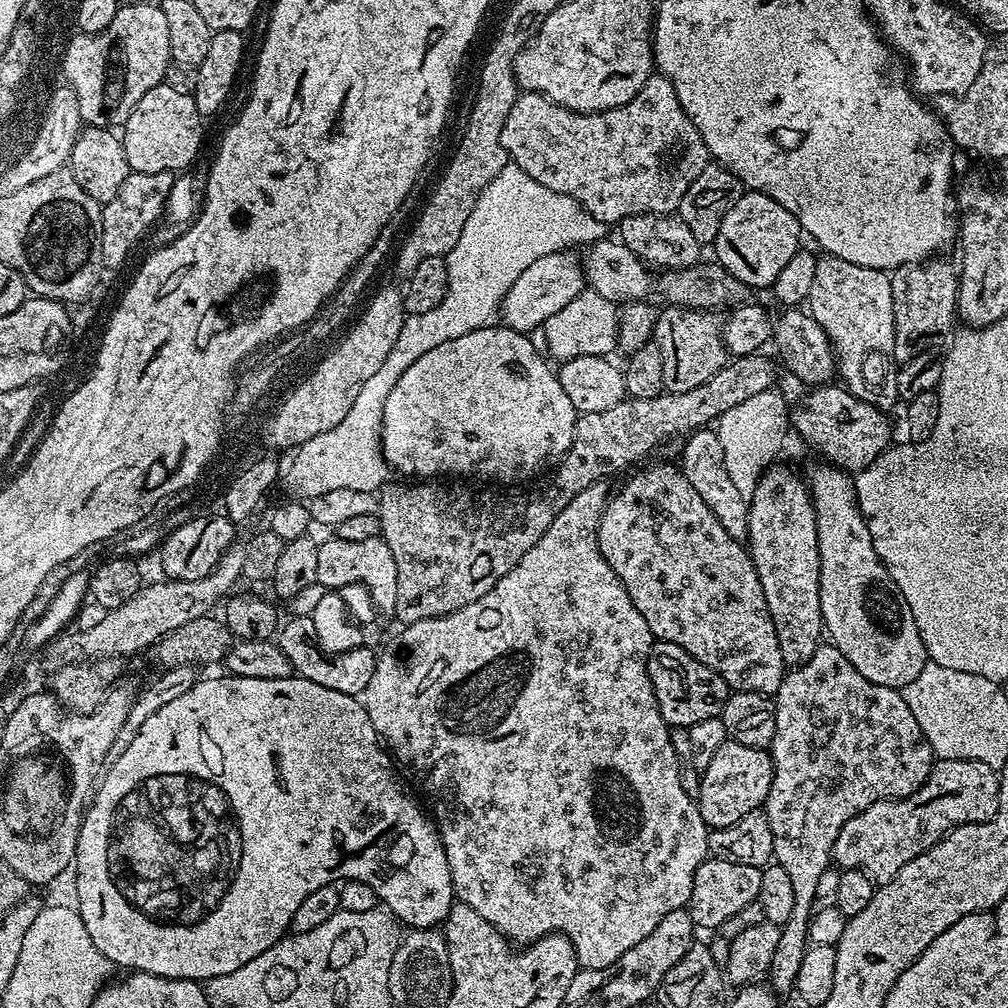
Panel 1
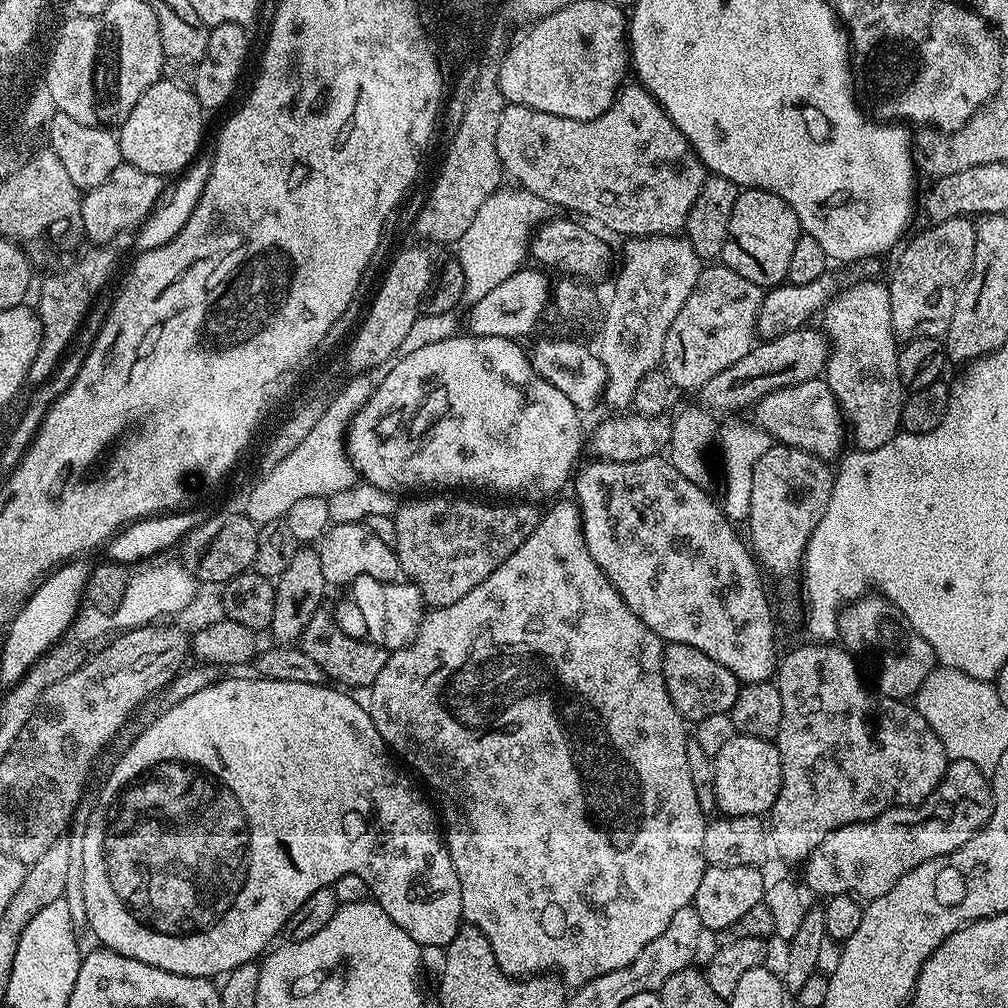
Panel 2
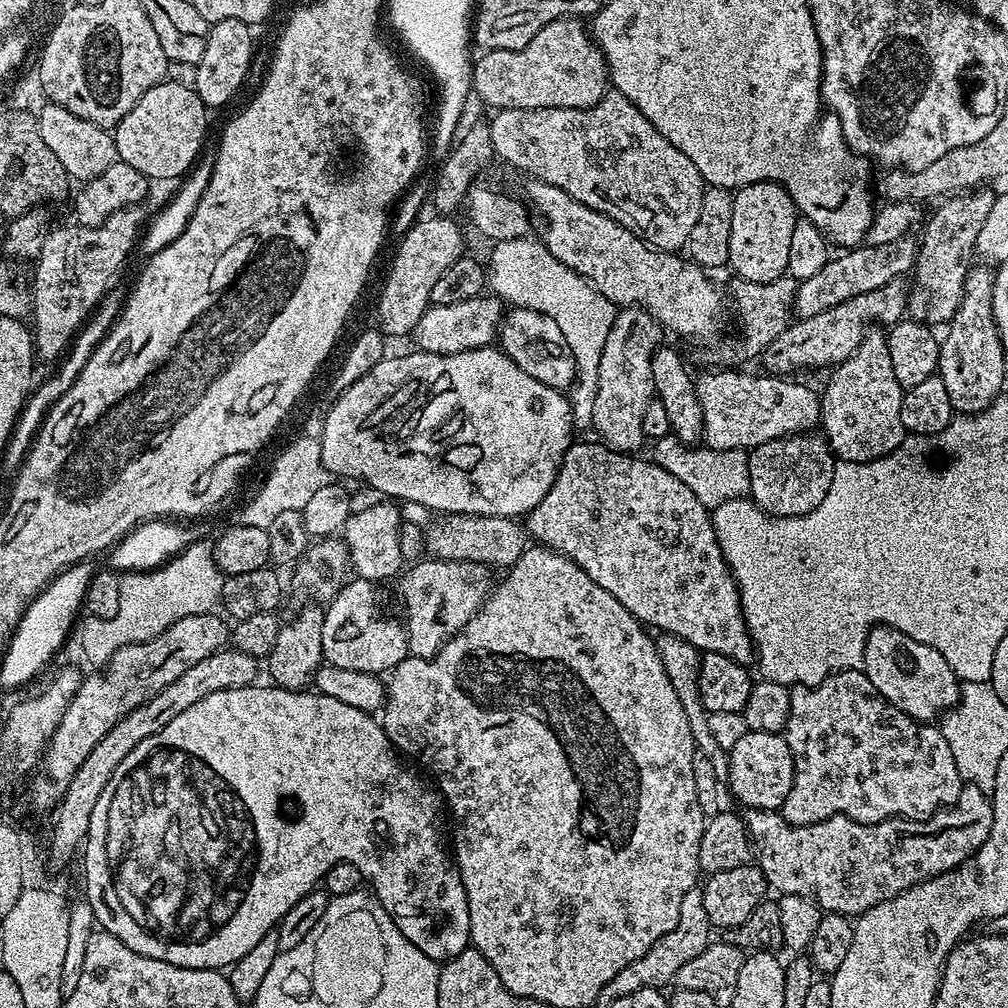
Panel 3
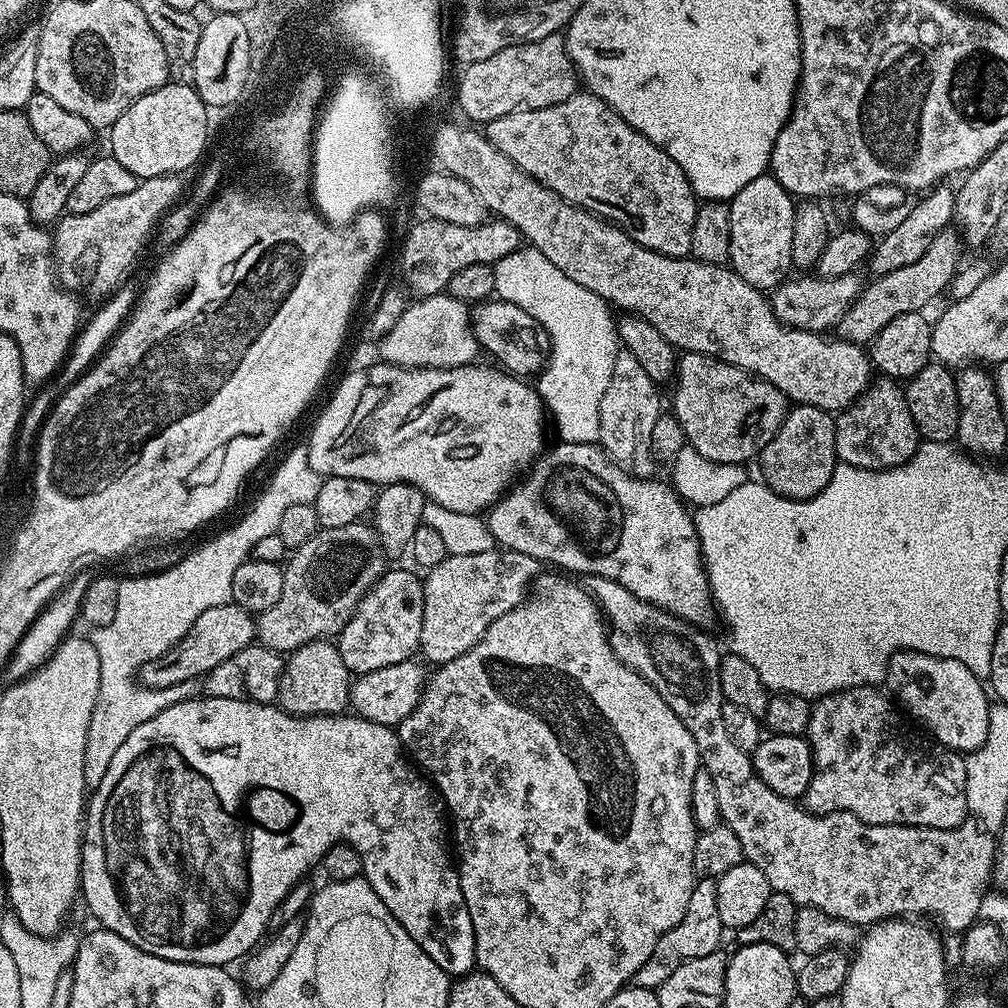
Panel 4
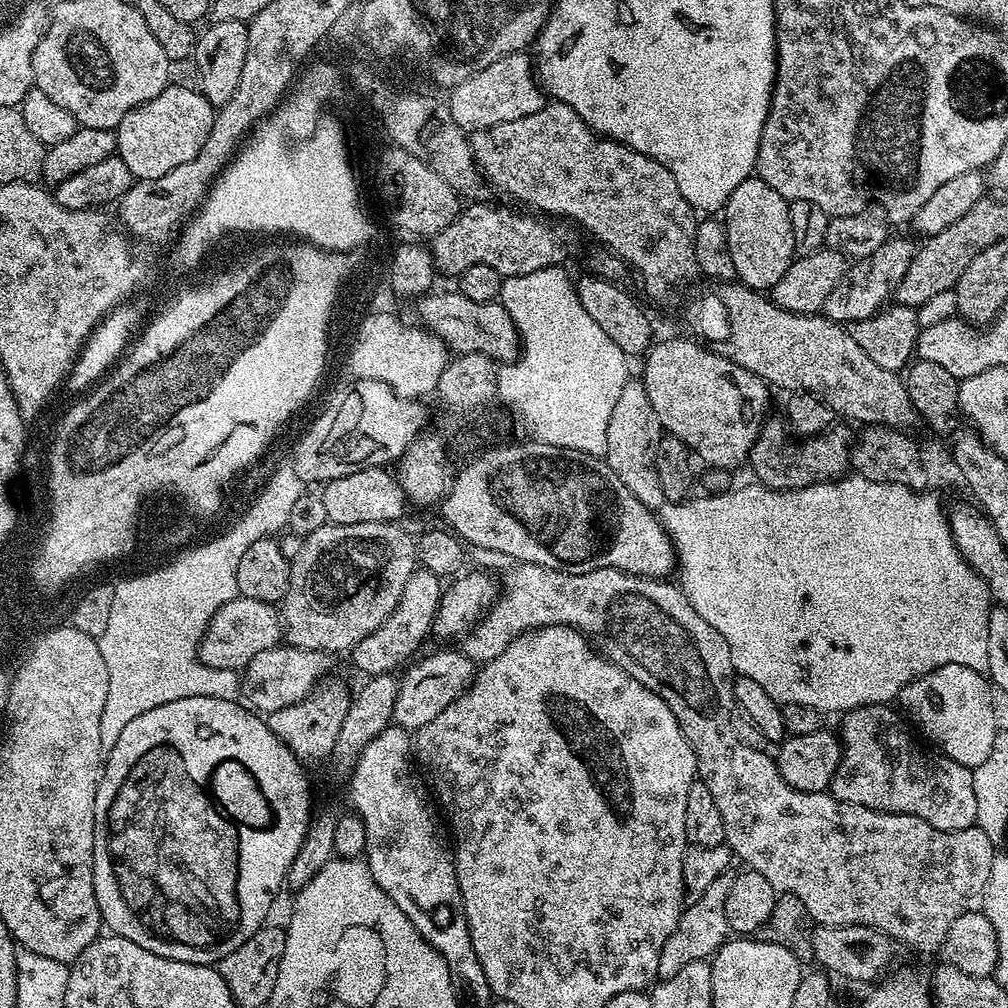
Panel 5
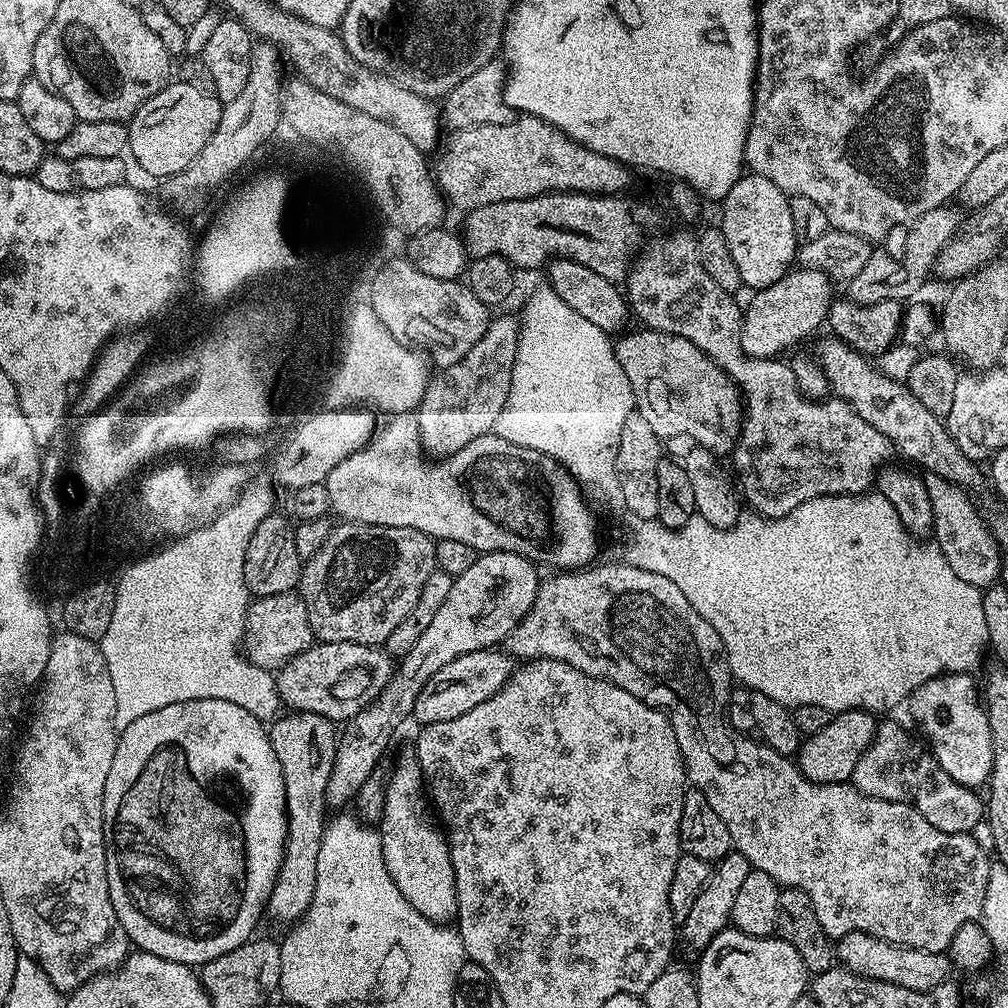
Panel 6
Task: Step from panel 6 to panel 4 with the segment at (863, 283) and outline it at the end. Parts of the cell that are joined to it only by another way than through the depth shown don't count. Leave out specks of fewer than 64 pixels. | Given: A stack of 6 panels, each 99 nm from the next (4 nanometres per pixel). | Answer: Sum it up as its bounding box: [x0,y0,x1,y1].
[770,270,862,332]

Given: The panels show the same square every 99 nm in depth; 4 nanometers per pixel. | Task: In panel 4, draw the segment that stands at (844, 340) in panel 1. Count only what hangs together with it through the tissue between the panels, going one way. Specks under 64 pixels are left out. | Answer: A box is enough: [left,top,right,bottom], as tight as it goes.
[836,378,922,470]

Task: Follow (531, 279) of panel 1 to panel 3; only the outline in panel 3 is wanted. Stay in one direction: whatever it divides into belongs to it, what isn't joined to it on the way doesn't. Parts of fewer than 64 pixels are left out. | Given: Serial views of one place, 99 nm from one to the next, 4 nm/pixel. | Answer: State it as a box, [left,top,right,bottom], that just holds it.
[415,294,506,354]

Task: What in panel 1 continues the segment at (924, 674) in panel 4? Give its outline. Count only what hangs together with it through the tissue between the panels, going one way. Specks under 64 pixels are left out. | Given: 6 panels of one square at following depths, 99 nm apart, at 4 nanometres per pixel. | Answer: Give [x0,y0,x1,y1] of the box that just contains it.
[810,462,928,690]

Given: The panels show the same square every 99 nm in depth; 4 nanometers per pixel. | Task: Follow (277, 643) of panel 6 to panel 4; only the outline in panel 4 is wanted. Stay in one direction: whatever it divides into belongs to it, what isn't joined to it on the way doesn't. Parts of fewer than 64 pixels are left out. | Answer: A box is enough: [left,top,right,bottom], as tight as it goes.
[139,602,256,688]

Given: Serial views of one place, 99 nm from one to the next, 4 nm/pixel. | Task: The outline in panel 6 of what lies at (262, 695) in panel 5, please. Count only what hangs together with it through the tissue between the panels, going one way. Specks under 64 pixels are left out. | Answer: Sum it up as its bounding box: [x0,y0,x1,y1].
[275,642,394,722]

